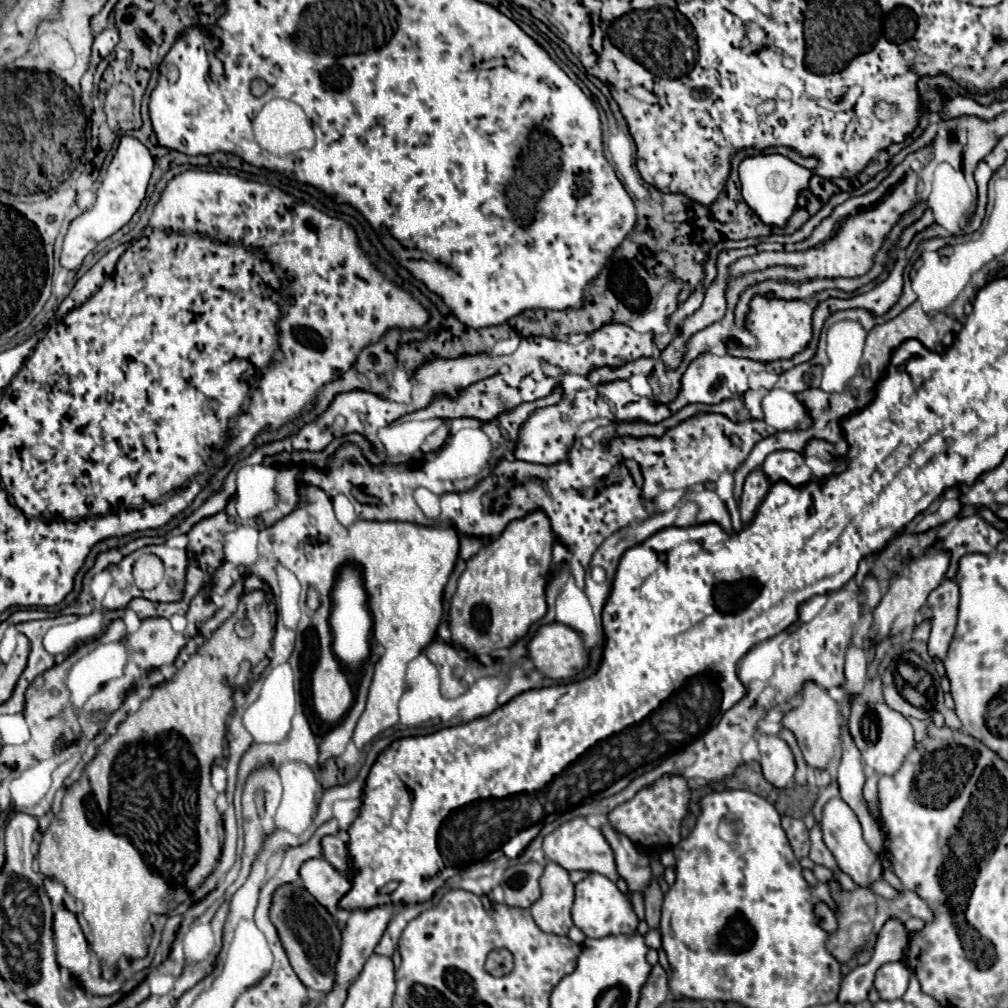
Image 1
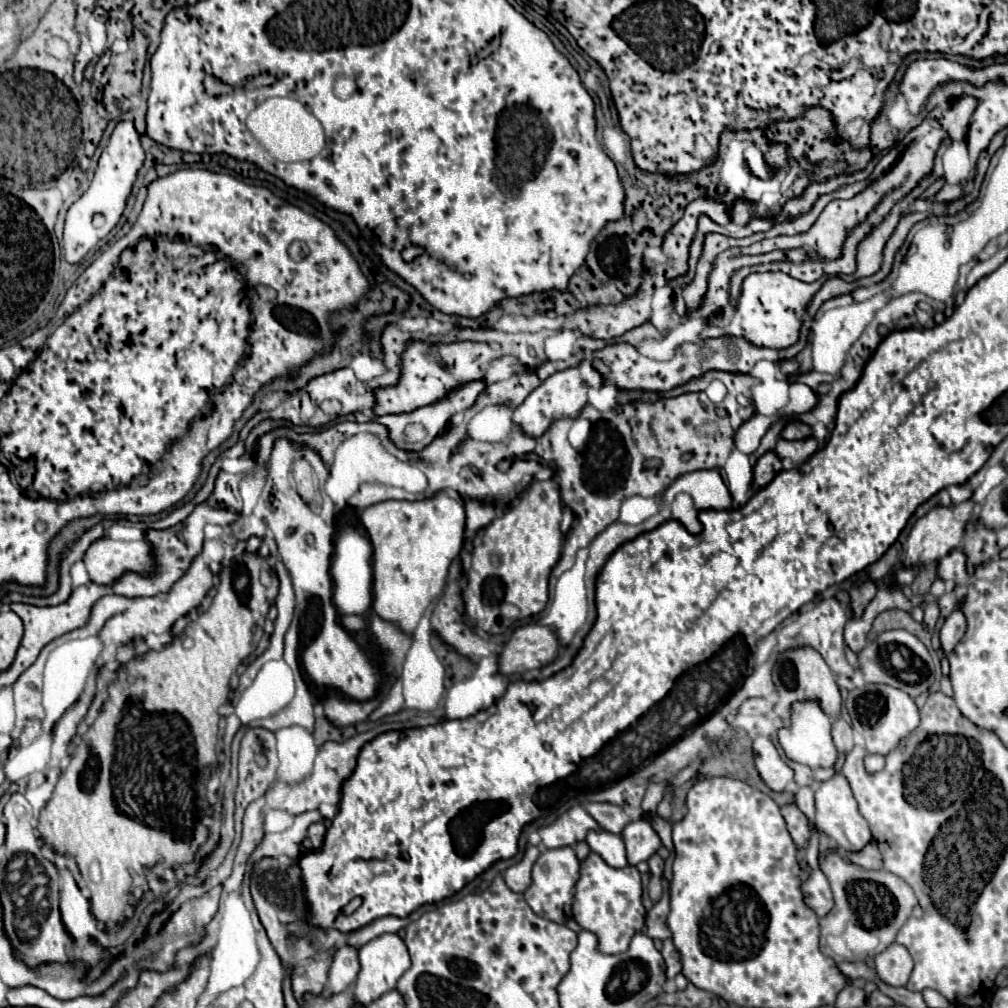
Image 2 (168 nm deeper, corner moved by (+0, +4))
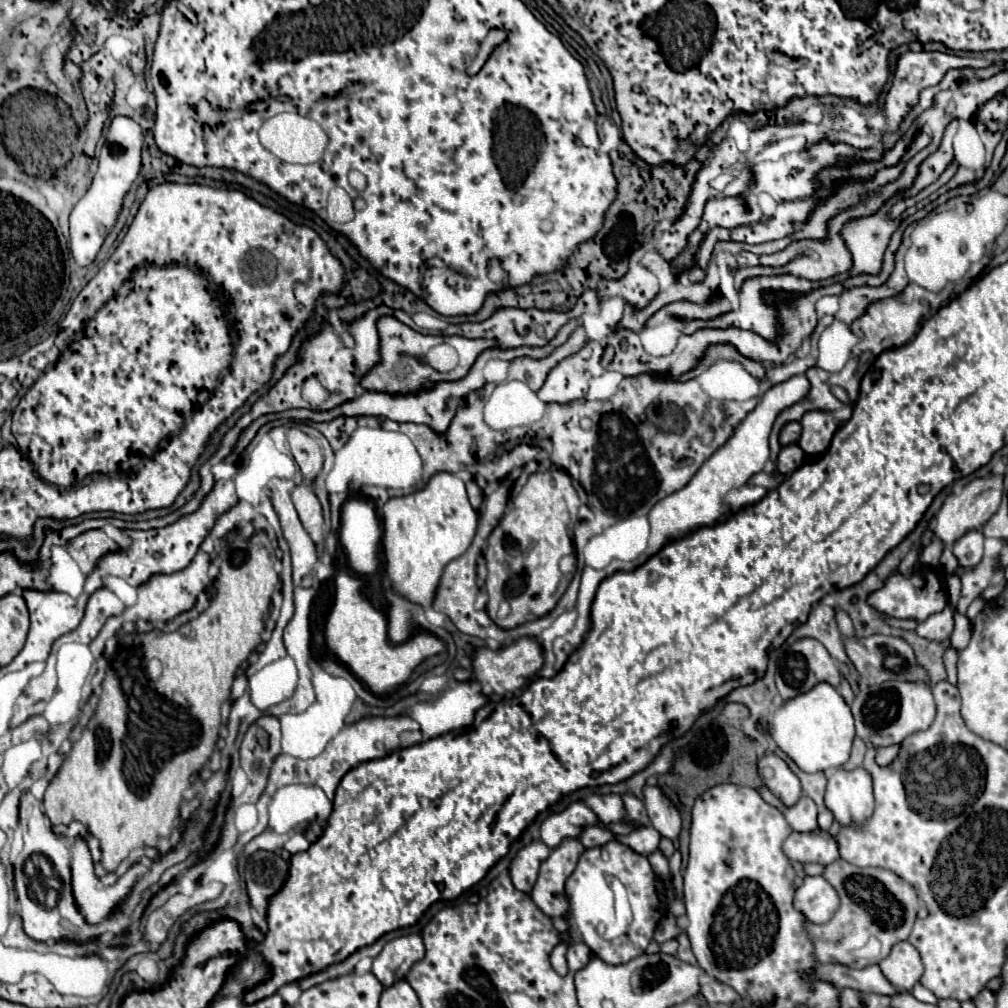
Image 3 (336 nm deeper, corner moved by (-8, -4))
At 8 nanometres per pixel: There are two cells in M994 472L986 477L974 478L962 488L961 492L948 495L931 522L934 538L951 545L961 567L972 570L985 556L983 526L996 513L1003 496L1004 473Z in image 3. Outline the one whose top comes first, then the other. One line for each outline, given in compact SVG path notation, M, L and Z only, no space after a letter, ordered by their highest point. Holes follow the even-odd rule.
M994 472L986 477L974 478L962 488L961 492L948 495L931 522L934 538L941 539L946 545L953 545L968 531L982 530L988 519L996 513L1003 496L1004 473Z
M981 530L968 531L953 543L953 553L961 567L972 570L985 556L984 534Z

